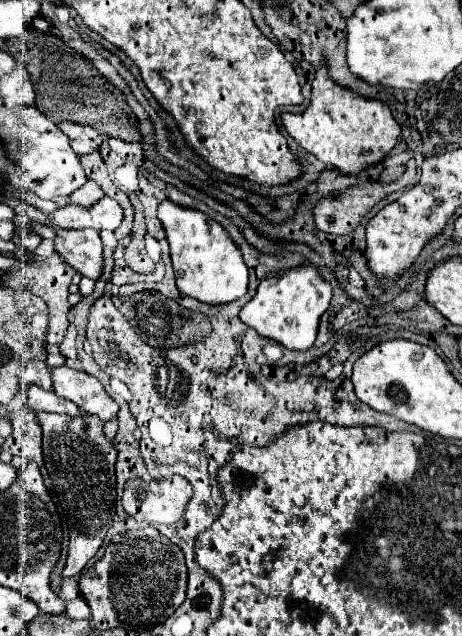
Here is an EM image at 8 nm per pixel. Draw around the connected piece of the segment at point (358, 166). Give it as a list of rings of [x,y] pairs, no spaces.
[[[321,68],[317,72],[315,80],[313,80],[313,94],[311,94],[311,104],[307,106],[307,110],[303,114],[285,112],[283,114],[283,124],[285,124],[287,134],[301,148],[305,148],[309,154],[319,158],[323,164],[337,168],[345,176],[357,176],[357,174],[369,170],[371,166],[377,166],[395,148],[395,144],[399,142],[399,136],[401,136],[401,126],[395,122],[395,118],[393,118],[393,114],[391,114],[387,104],[383,104],[379,100],[361,98],[359,94],[337,86],[329,78],[327,68]]]

